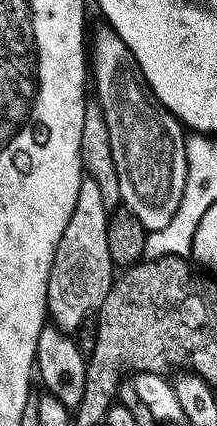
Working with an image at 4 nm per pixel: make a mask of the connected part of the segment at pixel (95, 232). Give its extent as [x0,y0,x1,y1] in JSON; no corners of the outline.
[48,177,115,333]

